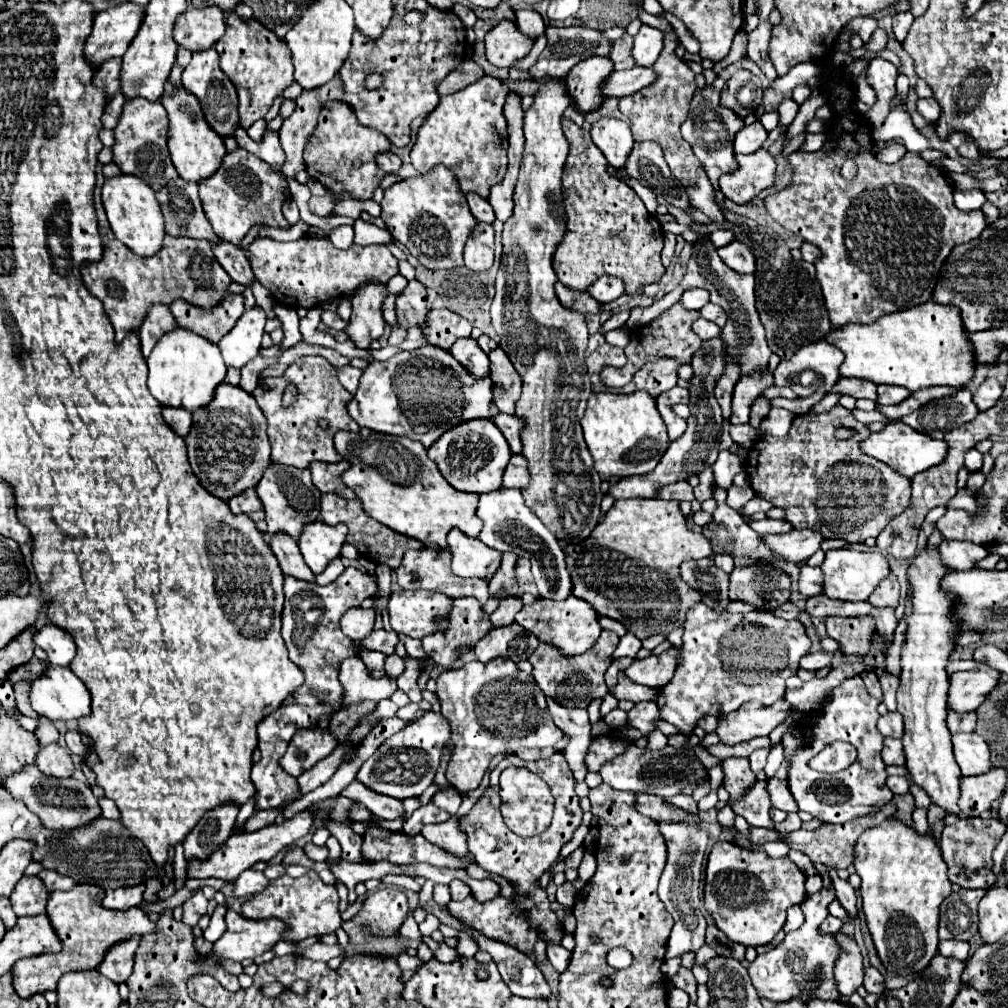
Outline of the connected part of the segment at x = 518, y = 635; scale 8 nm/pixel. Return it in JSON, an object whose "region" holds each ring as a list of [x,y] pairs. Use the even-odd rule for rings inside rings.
{"region":[[[518,624],[492,628],[476,646],[474,654],[480,662],[490,662],[498,656],[506,656],[514,662],[528,660],[530,654],[538,648],[536,636],[532,636],[528,630],[524,630]]]}

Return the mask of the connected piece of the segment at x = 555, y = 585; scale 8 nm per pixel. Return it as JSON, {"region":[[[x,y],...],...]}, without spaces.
{"region":[[[500,488],[496,492],[488,492],[488,494],[480,496],[478,516],[484,522],[484,528],[478,538],[486,546],[490,546],[498,552],[516,552],[518,556],[524,556],[532,562],[532,576],[534,576],[534,582],[536,582],[542,598],[566,600],[572,594],[572,578],[566,570],[562,548],[560,548],[558,540],[552,536],[552,532],[524,504],[520,490]]]}

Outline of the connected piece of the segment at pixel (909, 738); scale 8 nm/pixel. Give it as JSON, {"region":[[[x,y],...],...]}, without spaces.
{"region":[[[924,548],[908,564],[906,578],[912,588],[912,614],[906,620],[906,640],[900,658],[900,686],[898,686],[898,712],[904,716],[904,752],[906,768],[912,782],[920,786],[932,800],[932,804],[946,810],[946,814],[958,814],[960,798],[960,768],[952,756],[950,730],[946,726],[946,694],[948,676],[946,662],[956,648],[956,638],[962,634],[962,622],[954,616],[958,596],[940,586],[950,568],[940,560],[938,548]]]}

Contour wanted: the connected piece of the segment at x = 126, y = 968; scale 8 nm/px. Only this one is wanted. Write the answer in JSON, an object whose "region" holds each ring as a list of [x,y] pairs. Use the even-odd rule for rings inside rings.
{"region":[[[132,936],[128,944],[116,944],[116,948],[112,948],[112,952],[108,952],[108,956],[104,958],[104,964],[100,964],[98,972],[116,984],[126,982],[126,978],[132,974],[134,952],[138,944],[140,936]]]}

